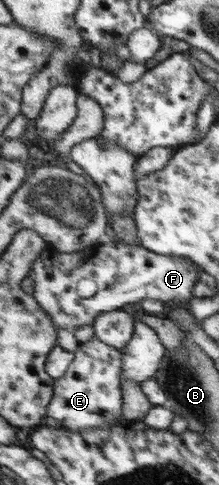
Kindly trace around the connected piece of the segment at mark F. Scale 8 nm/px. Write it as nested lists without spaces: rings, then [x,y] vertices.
[[[109,235],[99,243],[77,252],[62,252],[52,245],[46,247],[41,256],[35,261],[30,278],[34,281],[32,295],[41,306],[53,317],[58,329],[94,325],[95,319],[101,314],[119,310],[125,304],[137,304],[141,300],[153,298],[163,304],[179,301],[189,304],[194,296],[194,286],[202,267],[190,258],[173,255],[157,254],[141,245],[127,244]]]

